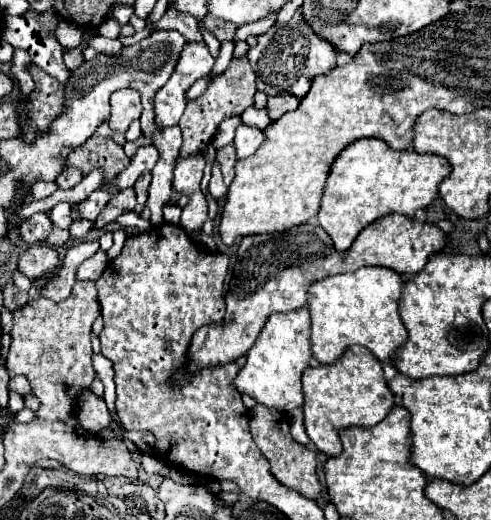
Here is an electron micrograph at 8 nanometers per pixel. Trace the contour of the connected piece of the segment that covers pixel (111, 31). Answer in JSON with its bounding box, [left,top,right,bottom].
[99,19,121,39]

